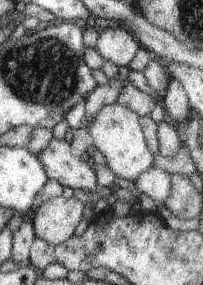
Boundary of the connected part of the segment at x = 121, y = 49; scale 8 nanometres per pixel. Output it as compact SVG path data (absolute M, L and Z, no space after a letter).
M111 27L103 31L98 37L95 47L97 53L113 64L129 67L142 49L141 43L135 35L123 27Z

